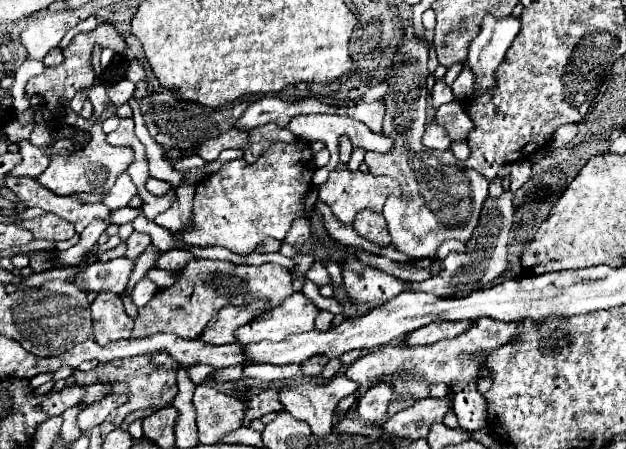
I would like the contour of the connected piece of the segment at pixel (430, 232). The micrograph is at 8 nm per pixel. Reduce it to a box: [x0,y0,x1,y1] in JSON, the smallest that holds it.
[366,35,488,259]

